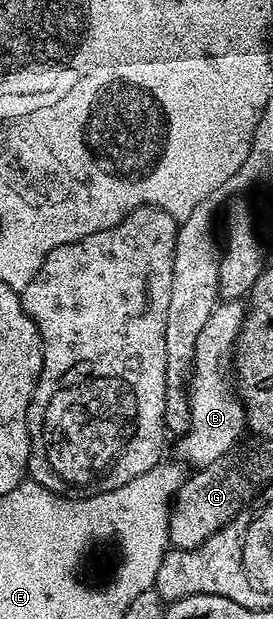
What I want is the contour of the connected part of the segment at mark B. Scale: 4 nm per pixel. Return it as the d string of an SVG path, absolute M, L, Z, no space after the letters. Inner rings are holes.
M220 301L213 316L209 316L209 321L205 323L205 328L201 328L201 336L197 336L187 383L191 421L189 429L178 439L178 457L188 467L204 468L222 463L226 459L223 457L234 448L235 441L245 434L247 414L229 381L228 371L227 374L223 371L227 366L227 357L232 356L233 347L239 341L244 317L244 307L238 301Z

